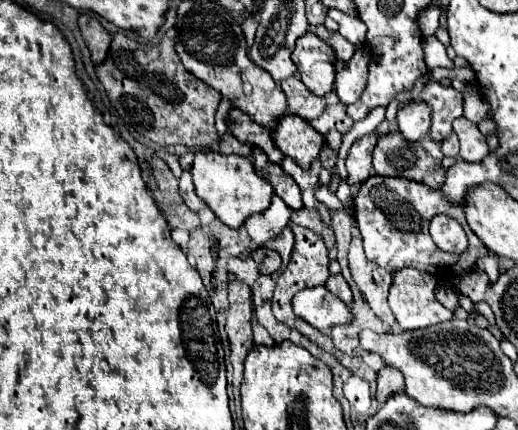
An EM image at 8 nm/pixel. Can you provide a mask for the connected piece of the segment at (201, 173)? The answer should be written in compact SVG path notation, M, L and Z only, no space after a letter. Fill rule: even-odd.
M204 148L196 152L190 172L194 178L194 188L198 198L204 200L208 208L230 228L240 228L248 216L262 214L270 206L272 186L268 180L260 178L254 172L250 158L224 156L210 148Z

